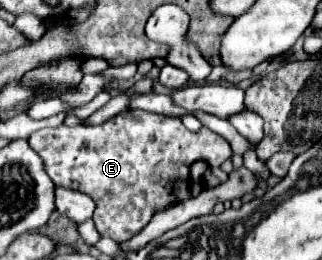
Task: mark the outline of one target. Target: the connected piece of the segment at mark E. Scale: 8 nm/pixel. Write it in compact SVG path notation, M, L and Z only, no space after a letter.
M124 110L100 126L42 128L28 142L42 156L56 186L94 196L96 230L120 242L136 236L158 208L190 198L188 178L194 162L206 160L210 166L220 166L232 156L230 144L212 130L190 132L180 118L146 110Z

